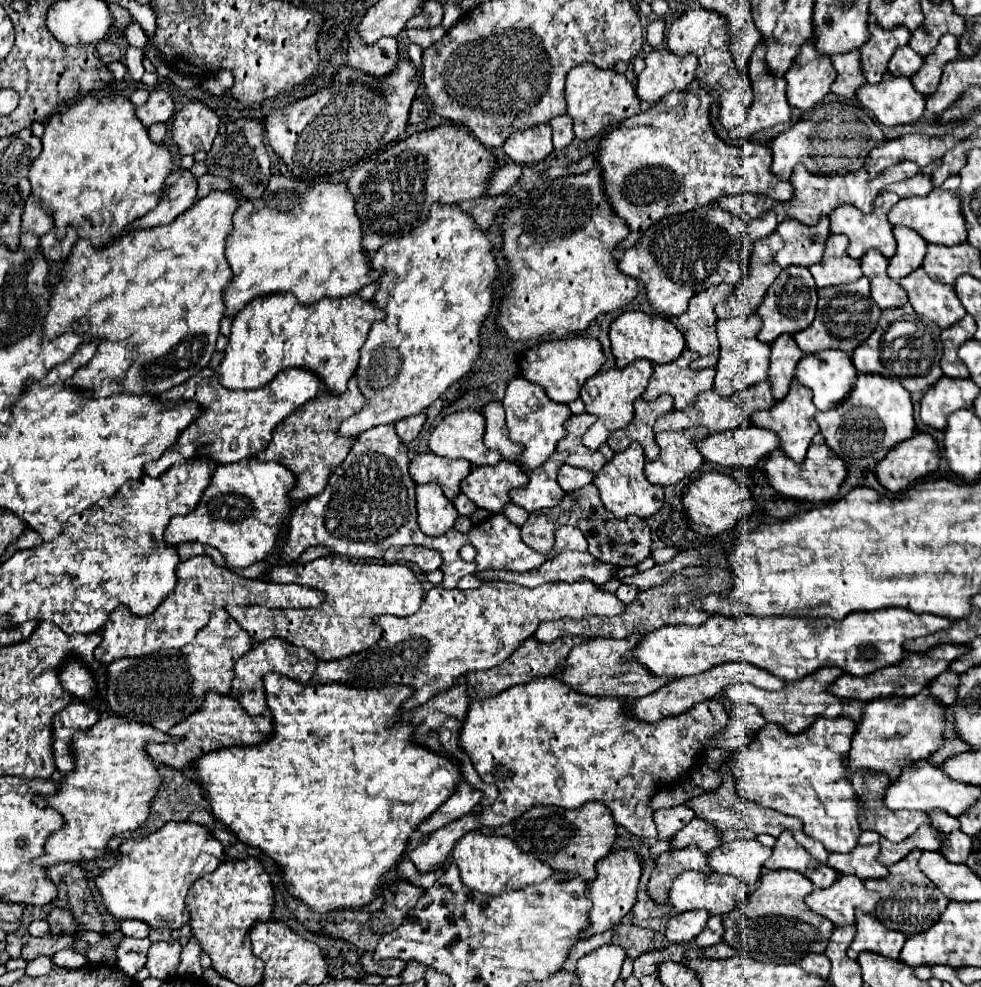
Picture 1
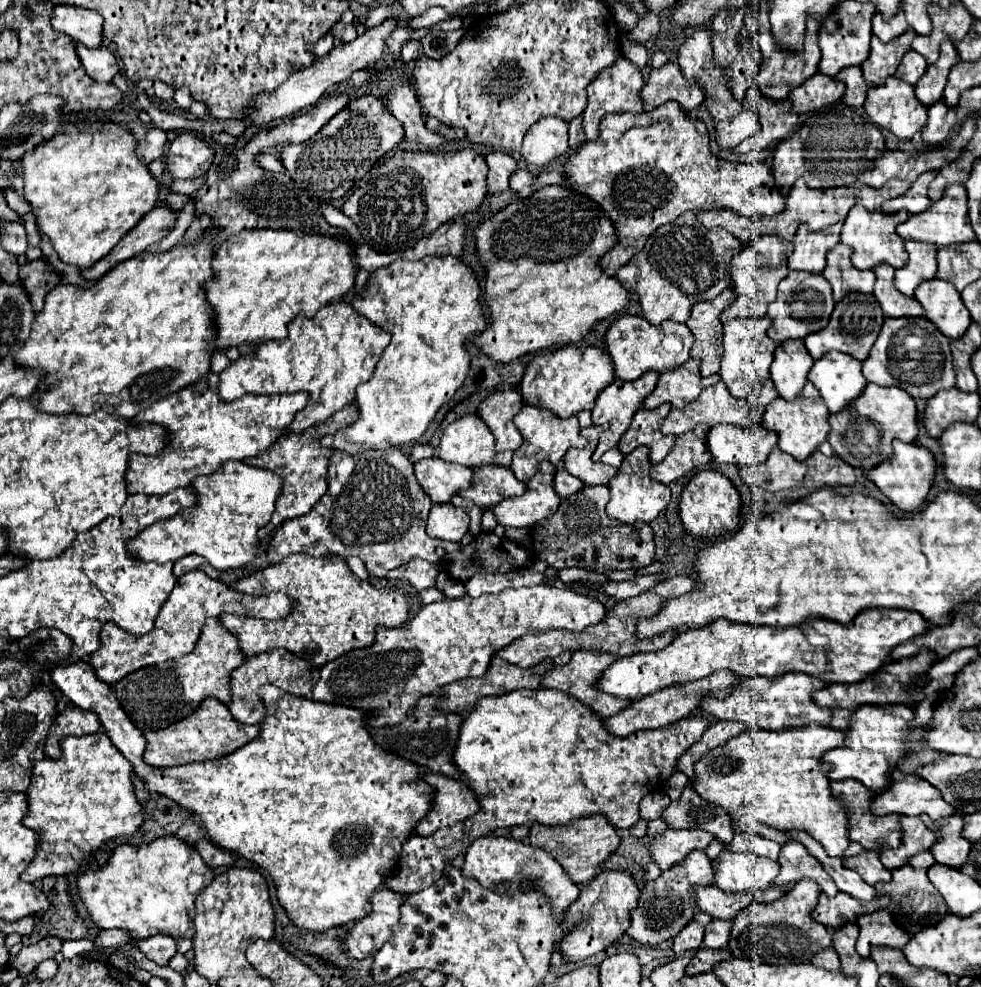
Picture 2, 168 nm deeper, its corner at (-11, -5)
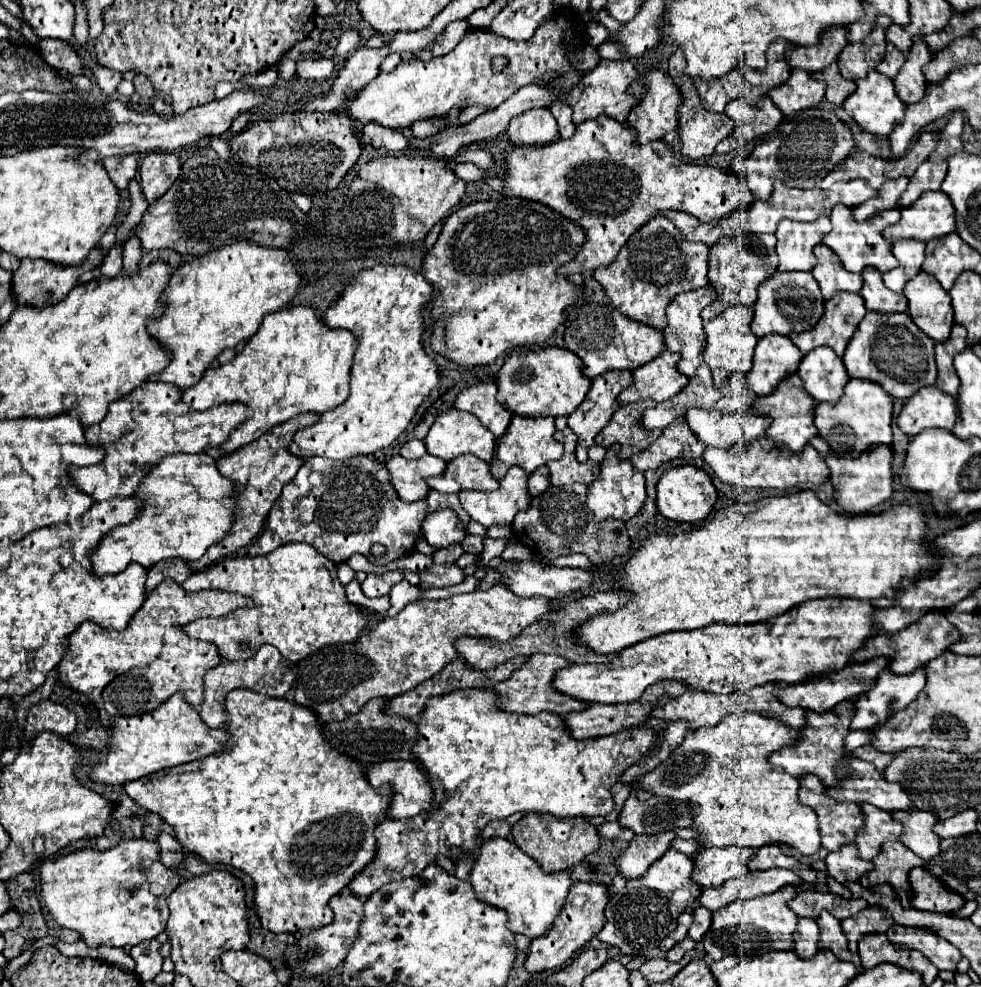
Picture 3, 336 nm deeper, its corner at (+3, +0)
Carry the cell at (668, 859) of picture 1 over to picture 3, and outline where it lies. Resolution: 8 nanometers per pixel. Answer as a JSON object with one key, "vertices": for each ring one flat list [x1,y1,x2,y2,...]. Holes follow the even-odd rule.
{"vertices":[[669,847,665,855,655,861,639,879,627,881,625,891,615,893,609,899,605,907,607,923,597,933,597,939,619,947,623,955,645,955,647,949,657,947,663,937,667,937,677,927,679,915,701,895,701,889,691,879,691,873,693,857]]}

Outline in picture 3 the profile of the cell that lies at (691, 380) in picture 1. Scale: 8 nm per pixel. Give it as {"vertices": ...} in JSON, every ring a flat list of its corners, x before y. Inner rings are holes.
{"vertices":[[665,351,651,363,635,369,633,371,635,381,629,389,625,389,619,395,619,399,617,399,619,405,637,403,643,399,665,401,665,399,677,395,689,383,689,377,679,373,677,361,679,361,679,353]]}

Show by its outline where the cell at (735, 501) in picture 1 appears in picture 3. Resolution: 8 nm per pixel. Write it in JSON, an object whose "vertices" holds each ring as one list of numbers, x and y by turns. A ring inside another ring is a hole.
{"vertices":[[691,465,673,467,665,471,657,483,657,509,663,517,671,521,681,521,681,523,703,521,711,513,715,501,717,501,717,491,711,477,703,469]]}

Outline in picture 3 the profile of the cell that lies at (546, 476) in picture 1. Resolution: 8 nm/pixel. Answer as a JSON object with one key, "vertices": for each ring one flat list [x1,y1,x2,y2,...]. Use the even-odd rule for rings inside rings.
{"vertices":[[511,467,497,491,461,491,459,499,469,517,483,527,511,525,515,515,531,505,527,481,529,473,525,469]]}

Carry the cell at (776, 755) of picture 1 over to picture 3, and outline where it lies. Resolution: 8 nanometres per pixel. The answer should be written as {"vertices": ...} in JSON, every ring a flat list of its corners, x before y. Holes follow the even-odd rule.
{"vertices":[[733,713,723,717,715,727,695,729,685,741,669,755,669,759,649,771,645,777,635,781,635,787,643,787,655,795,685,799,693,807,695,829,701,833,703,847,763,847,769,843,787,843,801,851,803,855,815,855,821,849,821,833,817,813,811,807,799,803,799,779,789,775,775,765,769,765,769,757,787,745,799,741,801,729,789,727,775,717,763,717,759,713]]}

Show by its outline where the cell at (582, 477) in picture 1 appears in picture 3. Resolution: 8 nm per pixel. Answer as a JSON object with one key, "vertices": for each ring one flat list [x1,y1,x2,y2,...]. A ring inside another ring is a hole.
{"vertices":[[541,467,529,475,529,493,533,497,541,495,549,485,551,483,549,483,549,469,547,467]]}

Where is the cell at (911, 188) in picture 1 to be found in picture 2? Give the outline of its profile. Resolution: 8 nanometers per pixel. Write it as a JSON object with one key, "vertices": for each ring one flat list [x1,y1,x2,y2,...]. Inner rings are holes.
{"vertices":[[903,194,899,198,893,198,893,200,885,200,881,204,881,210,883,212,899,212,899,210,907,210,911,214,915,212,923,212,927,206,929,206,929,198,923,194,923,196,909,196,909,194]]}

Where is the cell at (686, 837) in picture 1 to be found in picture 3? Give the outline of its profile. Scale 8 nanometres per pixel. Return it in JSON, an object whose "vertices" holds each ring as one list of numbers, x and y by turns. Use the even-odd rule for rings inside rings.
{"vertices":[[665,831,659,835,635,835,629,847,617,857,619,873,627,879,641,877,651,863,655,863,675,839,675,831]]}

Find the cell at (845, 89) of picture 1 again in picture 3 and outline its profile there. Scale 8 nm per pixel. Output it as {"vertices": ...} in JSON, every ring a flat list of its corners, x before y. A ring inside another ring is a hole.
{"vertices":[[833,63,829,65,829,69,823,69,823,77,821,77,825,83,827,83,827,93,825,93,825,99,833,105,843,105,843,101,853,93,855,89,855,81,849,81,845,77,841,77,839,73,839,67]]}

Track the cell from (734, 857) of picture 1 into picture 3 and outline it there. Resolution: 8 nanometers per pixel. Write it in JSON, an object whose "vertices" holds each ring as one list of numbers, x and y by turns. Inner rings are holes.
{"vertices":[[709,847,695,855,693,881,699,887,721,887,731,877,745,877,749,873,749,859,753,849,745,847]]}

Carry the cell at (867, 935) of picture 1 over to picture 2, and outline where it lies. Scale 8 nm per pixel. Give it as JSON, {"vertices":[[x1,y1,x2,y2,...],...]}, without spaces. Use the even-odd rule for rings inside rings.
{"vertices":[[887,908,877,910,873,914,865,914,857,918,859,926,859,940,857,940,857,952,867,958,871,952,871,946,891,946,891,948,903,948,911,936,899,928,893,922,893,916]]}

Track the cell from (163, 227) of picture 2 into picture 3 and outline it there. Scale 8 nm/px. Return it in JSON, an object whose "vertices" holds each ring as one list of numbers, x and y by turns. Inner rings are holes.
{"vertices":[[93,247,93,251,89,253,89,257,81,263,81,265,55,265,51,261,45,261,45,259,23,259,21,261,21,267,13,273,13,291,19,299,19,303,29,303,29,305,45,305,47,301,47,293,53,295,53,303,61,301,61,297,67,297,67,293,77,285,81,273,85,271,93,271,93,269,99,269,101,263,103,263,103,257,105,257,105,251,101,247]]}

